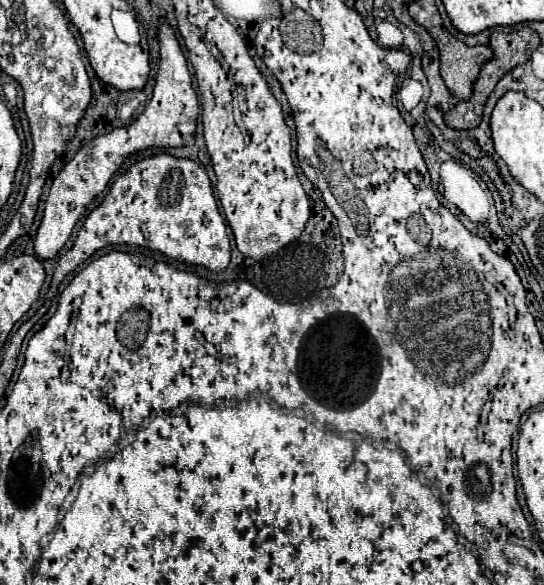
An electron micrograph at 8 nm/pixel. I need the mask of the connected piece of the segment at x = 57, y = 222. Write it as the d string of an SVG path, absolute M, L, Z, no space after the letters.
M162 19L160 25L160 69L156 75L156 87L154 97L146 105L144 113L128 127L114 129L112 133L98 135L92 139L90 145L82 147L76 157L66 163L66 167L60 171L60 175L54 179L48 199L42 223L36 233L34 249L40 259L54 259L58 251L64 247L64 243L70 239L74 225L84 215L86 207L94 201L96 195L100 195L114 173L120 169L120 165L136 151L146 151L150 147L182 147L188 135L196 133L198 125L198 97L192 87L192 77L188 71L186 57L176 41L174 31L170 29L168 21Z

